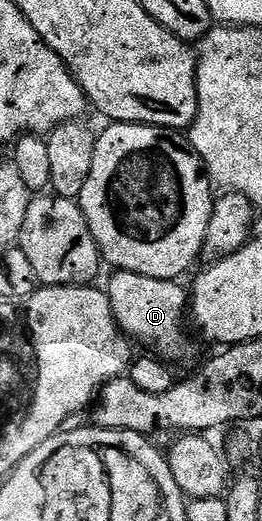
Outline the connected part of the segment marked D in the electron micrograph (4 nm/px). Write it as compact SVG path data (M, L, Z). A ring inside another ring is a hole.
M118 270L110 274L111 281L105 284L105 291L120 332L136 345L148 344L154 355L168 362L185 359L191 352L191 340L183 325L183 316L185 320L189 312L188 289L182 288L179 280L149 278L145 274Z

